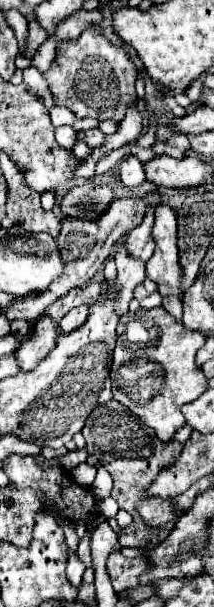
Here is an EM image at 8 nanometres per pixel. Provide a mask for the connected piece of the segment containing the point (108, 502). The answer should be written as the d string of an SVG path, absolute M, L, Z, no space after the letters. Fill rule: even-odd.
M110 496L101 500L100 512L106 518L114 518L119 511L117 502Z

